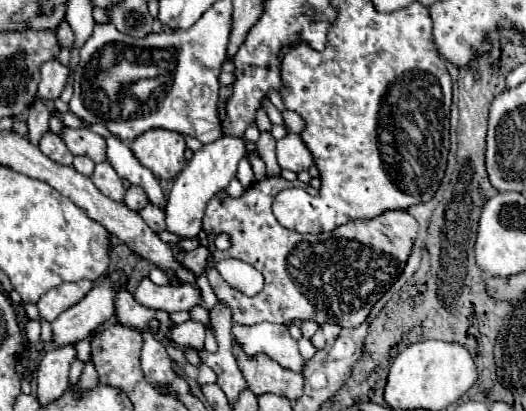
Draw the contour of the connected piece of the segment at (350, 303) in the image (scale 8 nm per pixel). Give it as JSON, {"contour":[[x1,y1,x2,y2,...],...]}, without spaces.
{"contour":[[271,176,265,178,261,182,255,182,253,186,249,186,245,190,243,196,239,198,231,198,227,192,219,192,215,194,209,204,207,204,207,212,203,218,203,230,209,232,227,232,231,236,231,248,217,252,215,260,223,260,223,258,239,258,243,262,249,262,253,268,257,268,263,278,265,278,265,288,255,294,253,298,241,294,239,290,231,288,221,274,217,272,217,268,209,268,209,284,215,290,219,300,225,300,231,306,233,312,233,322,237,324,245,324,245,326,253,326,259,322,277,322,277,324,289,324,291,320,299,318,299,320,315,320,317,324,339,324,343,328,357,328,359,324,363,324,371,312,371,308,375,306,375,302,393,286,393,282,401,276,407,258,411,254,411,246,413,240,417,236,419,230,419,222,403,210,393,210,393,212,385,212,377,218,369,218,369,220,353,220,345,226,339,226,337,230,325,234,325,238,319,236,301,236,299,232,287,230,283,228,277,218,271,214,271,204,273,198,285,190,285,188,293,188,299,186,303,190,311,190,311,194,315,192,315,188,311,188,309,184,303,184,299,180,289,182,281,176]]}

